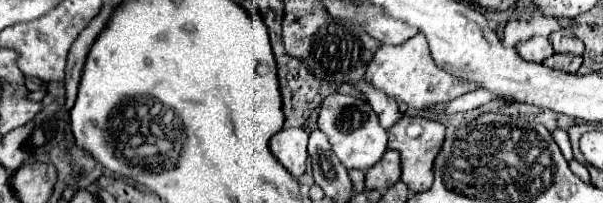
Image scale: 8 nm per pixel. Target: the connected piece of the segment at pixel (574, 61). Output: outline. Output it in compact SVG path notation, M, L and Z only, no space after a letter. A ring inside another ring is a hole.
M551 55L549 59L545 59L543 61L547 67L551 67L551 69L559 69L559 71L567 71L567 73L577 73L577 69L581 67L581 63L583 63L583 59L581 57L577 57L577 55Z

